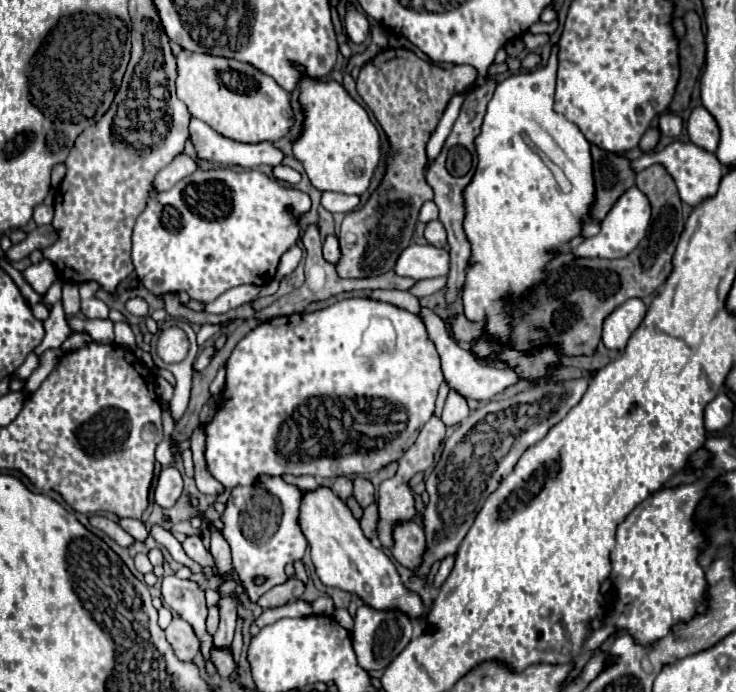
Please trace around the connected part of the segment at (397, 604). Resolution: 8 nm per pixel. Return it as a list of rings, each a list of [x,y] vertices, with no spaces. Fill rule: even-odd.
[[[328,486],[302,492],[298,522],[304,538],[308,540],[316,572],[326,586],[336,586],[358,594],[376,610],[402,610],[412,618],[418,618],[426,612],[418,594],[412,594],[402,584],[392,560],[380,548],[372,546],[372,542],[362,534],[360,524],[352,516],[350,508]]]

